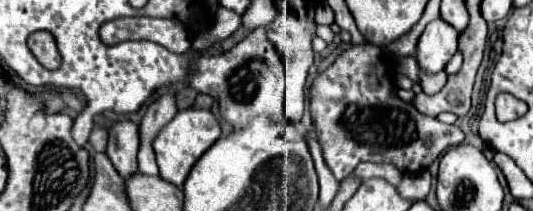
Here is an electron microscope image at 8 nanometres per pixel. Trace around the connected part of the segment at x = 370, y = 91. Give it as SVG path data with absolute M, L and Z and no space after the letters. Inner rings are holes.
M354 46L324 70L310 88L312 120L322 146L324 162L336 176L346 178L360 162L392 162L404 174L426 170L450 146L458 146L464 134L458 126L442 124L438 118L422 116L396 96L394 70L386 60L386 72L378 72L382 48Z

